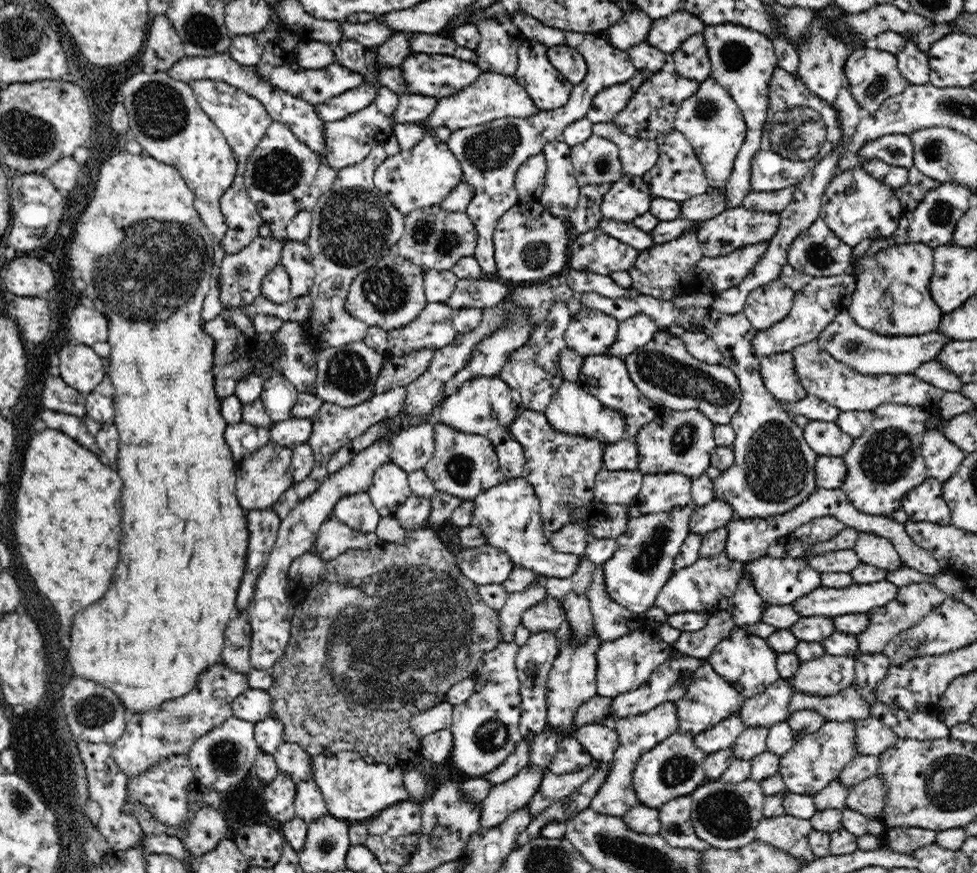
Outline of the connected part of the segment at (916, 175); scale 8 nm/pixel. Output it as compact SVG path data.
M916 167L908 169L907 174L909 177L907 184L903 188L893 190L893 194L900 200L904 211L914 210L932 188L938 188L941 184L920 173Z

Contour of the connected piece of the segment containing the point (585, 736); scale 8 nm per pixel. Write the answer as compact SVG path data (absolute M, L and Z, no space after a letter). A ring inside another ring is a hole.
M590 724L578 727L574 738L584 747L593 760L611 762L616 748L619 747L619 736L611 725Z

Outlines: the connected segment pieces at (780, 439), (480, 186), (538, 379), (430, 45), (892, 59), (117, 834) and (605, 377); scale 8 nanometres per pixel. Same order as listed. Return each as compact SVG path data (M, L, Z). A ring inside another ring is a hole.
M580 293L577 295L582 308L600 311L604 314L610 314L619 322L632 318L636 314L645 314L652 318L655 326L660 330L666 330L672 324L681 324L685 332L700 332L709 336L721 350L723 354L723 365L728 367L738 379L741 390L740 406L737 413L730 419L730 424L736 433L734 440L734 456L735 461L730 468L721 472L716 479L713 480L715 498L719 498L728 504L731 504L733 516L735 518L768 518L768 516L776 516L776 514L784 514L792 510L795 506L805 501L816 489L815 481L815 462L818 454L810 449L806 439L804 439L803 428L798 427L792 421L791 412L786 412L780 408L774 395L764 386L760 375L761 368L759 358L754 355L754 347L752 347L752 338L757 330L743 313L723 314L718 310L708 308L688 308L681 310L675 308L671 301L660 301L652 296L639 295L633 300L624 299L608 299L600 296L598 293Z
M516 12L513 21L527 38L547 47L554 45L571 46L585 58L588 70L582 82L573 85L568 102L554 110L538 111L526 118L504 117L478 126L461 128L450 133L445 142L462 167L462 181L474 189L474 196L465 213L470 217L478 242L473 254L486 274L497 272L494 258L493 235L503 214L520 203L515 188L515 177L519 167L528 158L543 152L547 142L561 138L564 129L572 122L586 116L592 106L592 99L601 90L624 84L632 80L638 69L632 64L625 50L614 48L607 39L607 30L594 33L580 33L544 26L539 20L525 12Z
M556 302L546 320L534 327L528 342L510 354L508 362L498 374L510 388L520 391L522 404L527 409L544 413L564 381L559 365L560 352L567 348L564 335L571 318L568 305Z
M411 33L409 40L411 40L409 46L411 46L412 53L443 54L473 63L477 59L475 50L468 50L458 46L450 35Z
M873 45L856 49L847 56L845 75L848 78L850 94L855 98L858 106L869 114L874 114L884 104L884 100L904 92L909 85L904 75L898 70L896 55L875 48Z
M77 739L76 746L86 771L86 779L88 779L89 800L98 802L101 808L101 817L98 821L100 832L114 851L123 851L134 845L140 845L144 836L142 825L138 821L138 815L123 812L123 806L129 795L127 794L128 777L116 765L112 756L111 744Z
M587 356L581 364L578 383L588 394L599 398L604 405L628 418L627 437L635 438L640 427L646 426L656 416L659 407L638 390L625 366L626 363L620 356Z

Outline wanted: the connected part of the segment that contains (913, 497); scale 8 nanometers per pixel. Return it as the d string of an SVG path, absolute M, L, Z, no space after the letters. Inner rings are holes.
M928 477L903 496L901 508L914 522L926 521L937 525L952 525L952 513L942 496L939 480Z

